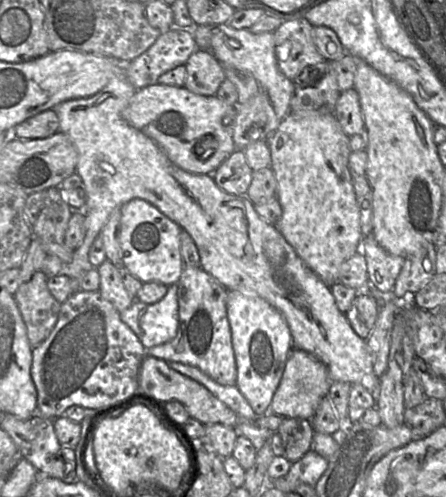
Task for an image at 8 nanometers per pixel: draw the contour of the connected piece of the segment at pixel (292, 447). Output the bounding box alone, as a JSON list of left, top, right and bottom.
[277,418,313,463]

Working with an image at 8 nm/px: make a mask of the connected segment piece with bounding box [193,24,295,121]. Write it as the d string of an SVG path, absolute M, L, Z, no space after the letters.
M209 24L195 25L193 37L201 50L212 52L223 66L251 73L268 95L276 118L282 121L289 114L295 86L278 68L273 32L252 33L248 29L236 29L228 24Z

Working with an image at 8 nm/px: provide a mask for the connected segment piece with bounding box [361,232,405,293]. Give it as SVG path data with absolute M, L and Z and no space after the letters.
M372 232L363 238L361 252L365 257L369 282L380 292L391 292L405 258L385 251L377 243Z

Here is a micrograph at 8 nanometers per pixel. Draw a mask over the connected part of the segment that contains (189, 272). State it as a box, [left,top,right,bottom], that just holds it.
[146,266,236,385]

